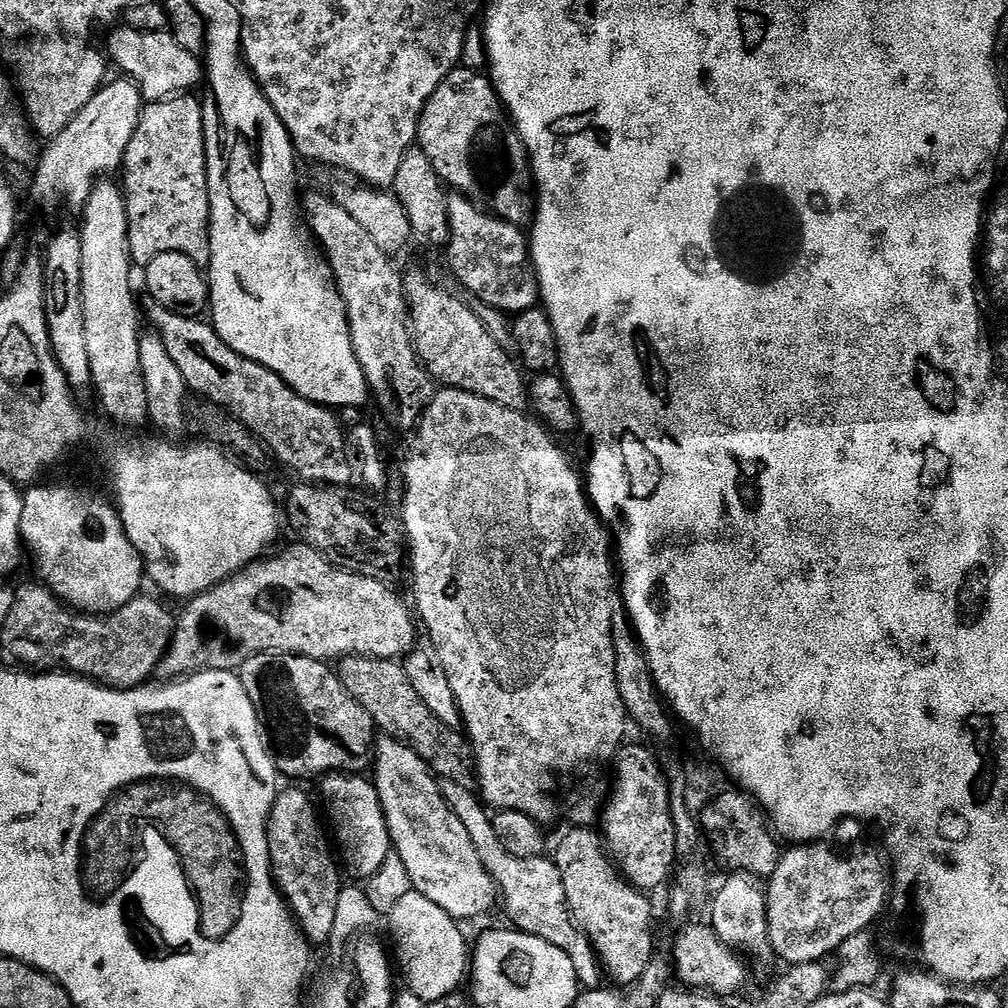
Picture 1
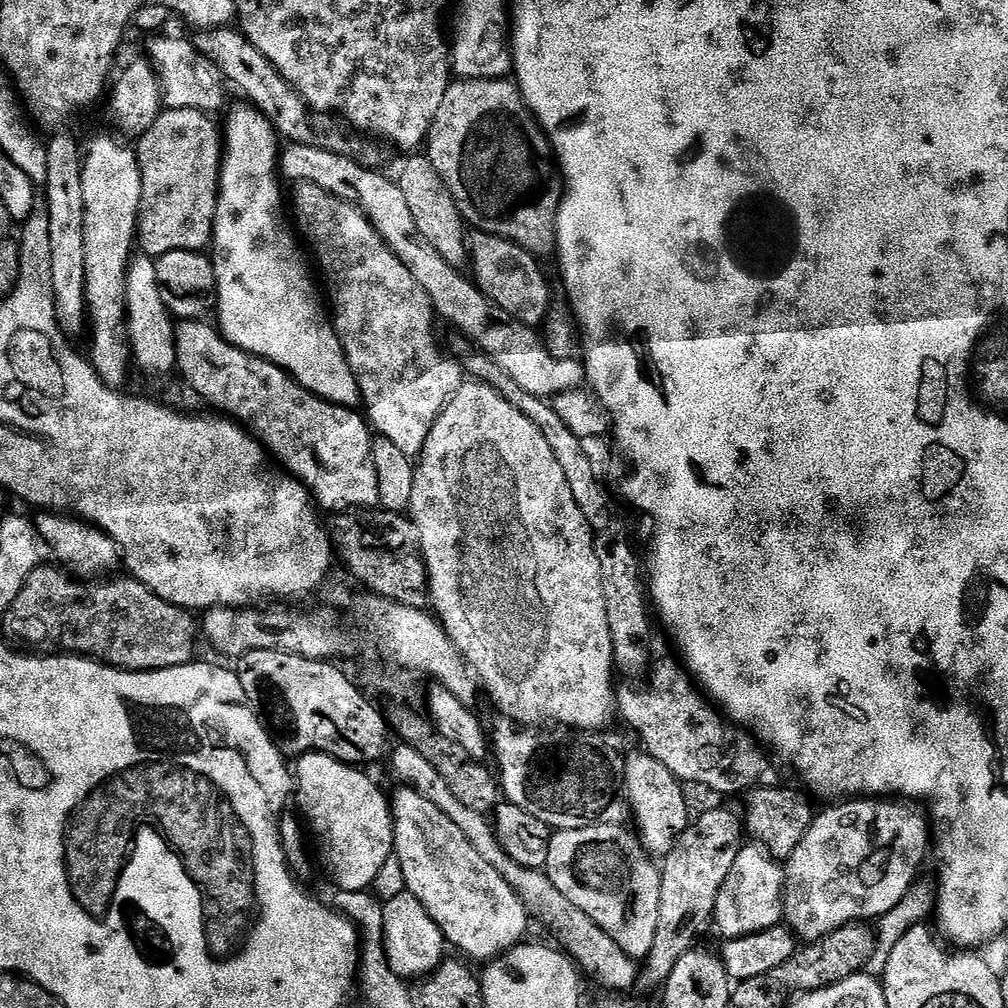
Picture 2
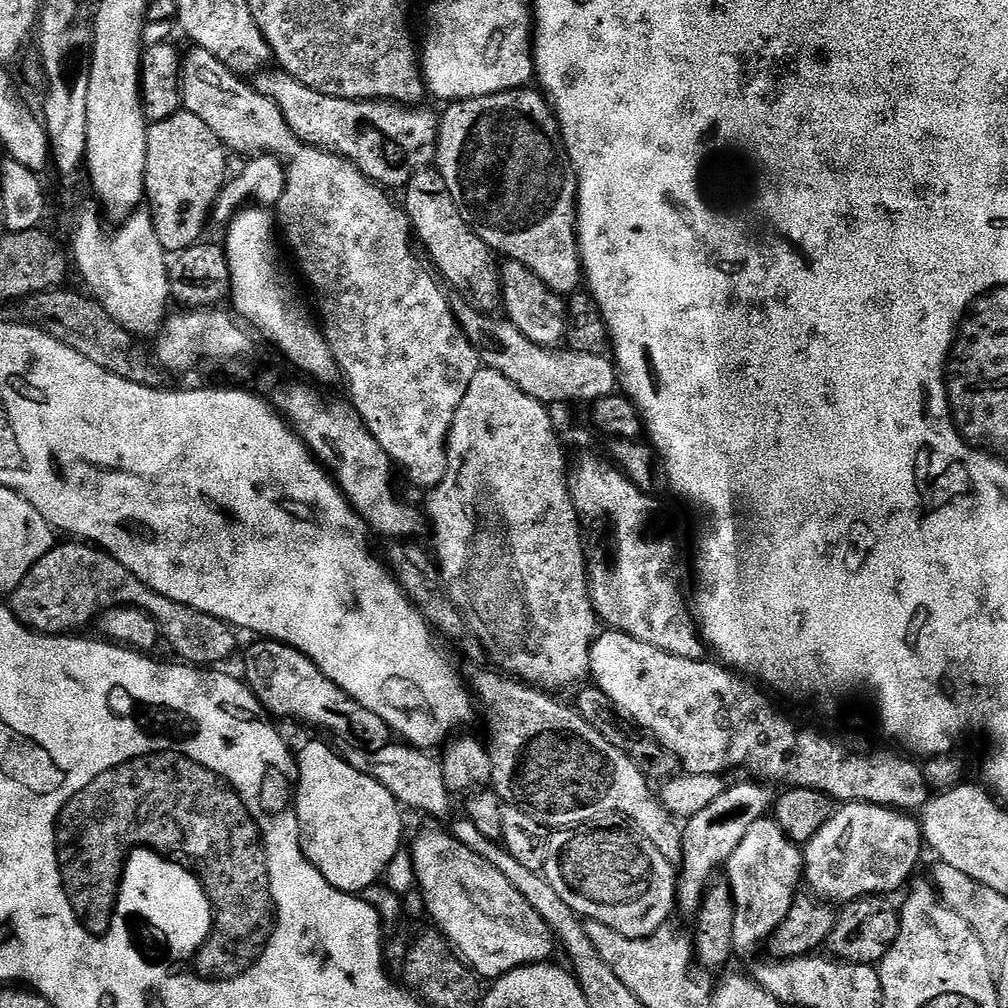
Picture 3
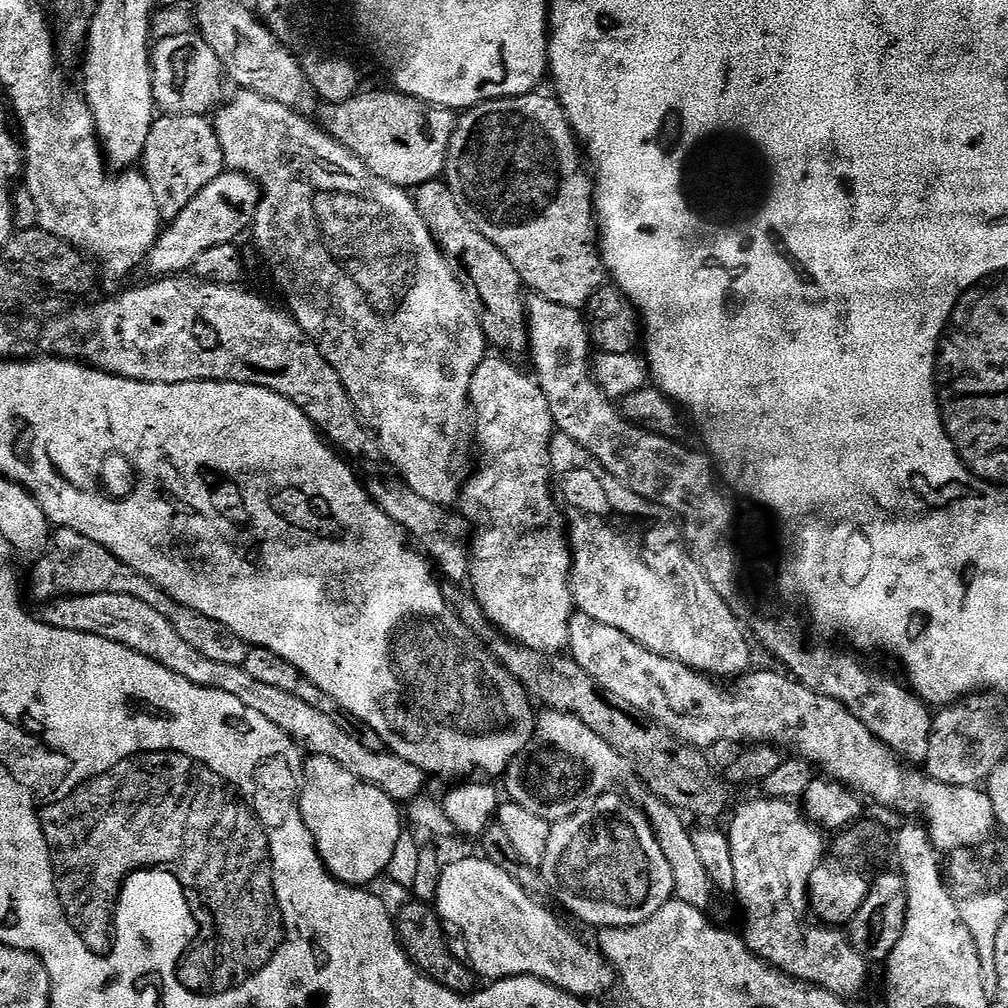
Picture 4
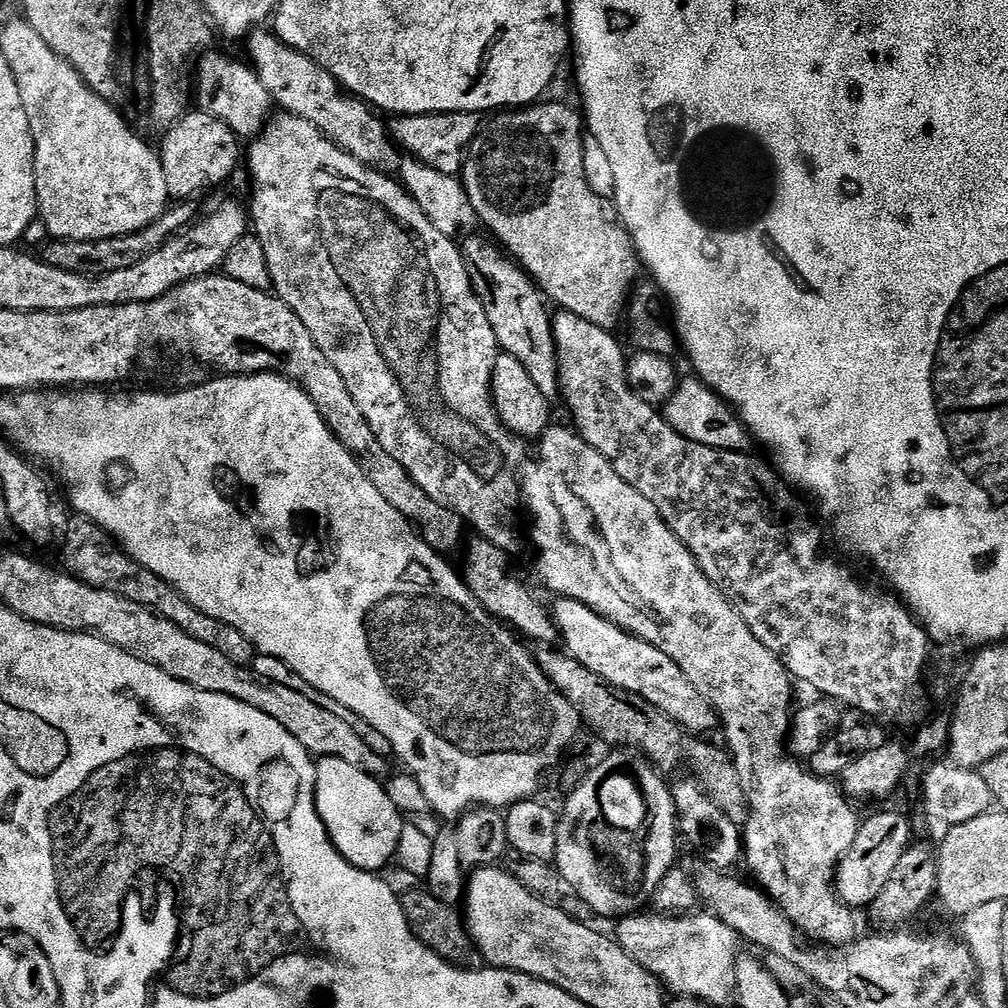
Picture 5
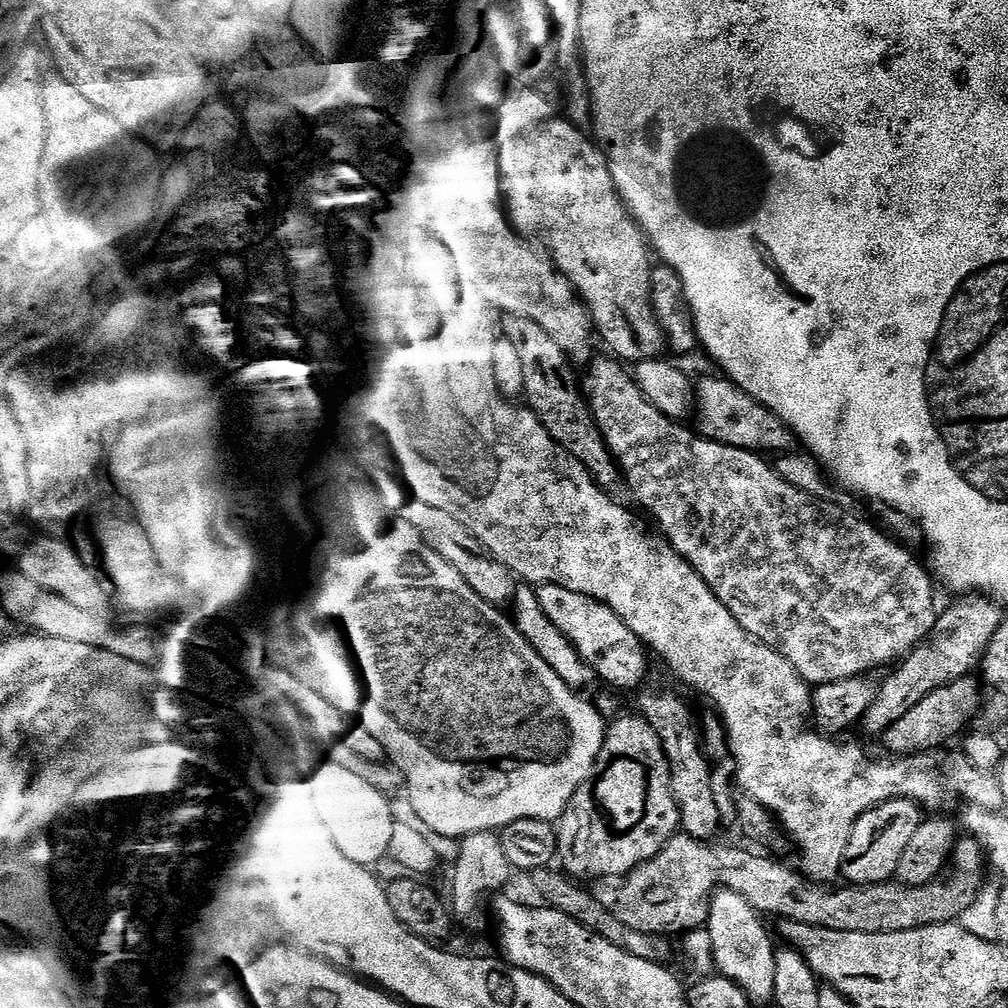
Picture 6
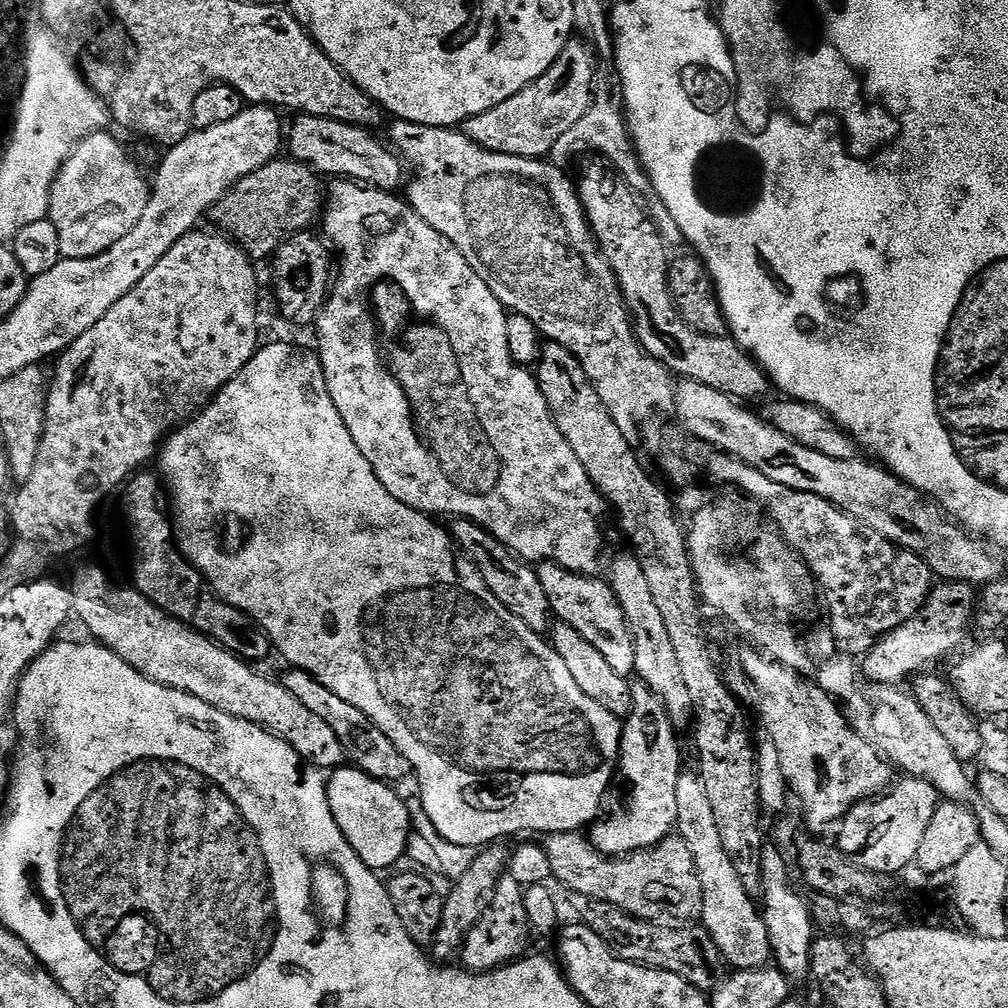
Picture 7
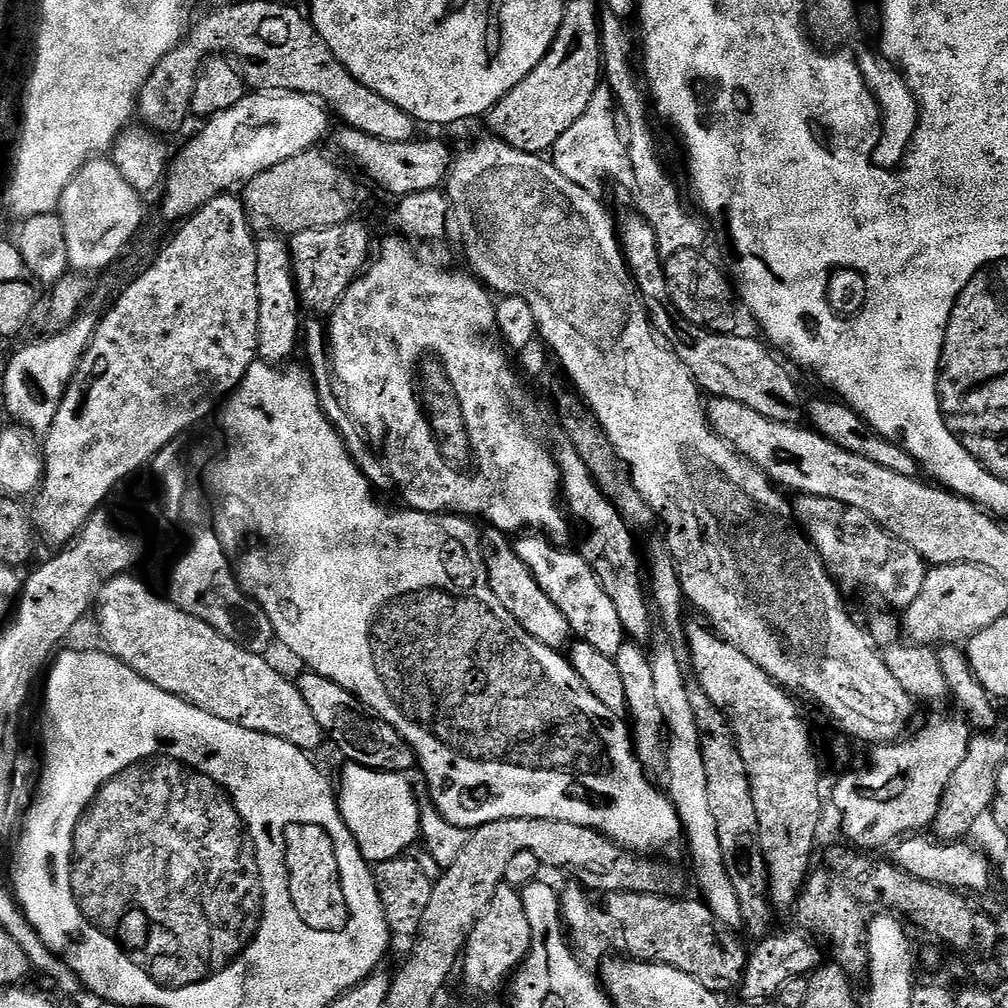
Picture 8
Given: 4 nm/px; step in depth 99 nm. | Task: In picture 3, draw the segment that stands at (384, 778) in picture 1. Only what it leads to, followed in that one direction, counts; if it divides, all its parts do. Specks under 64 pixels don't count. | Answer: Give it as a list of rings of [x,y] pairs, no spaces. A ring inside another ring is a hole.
[[[451,831],[428,832],[410,845],[410,851],[414,858],[418,891],[423,896],[427,915],[432,915],[431,923],[448,937],[449,944],[471,965],[477,976],[495,982],[525,964],[543,964],[553,959],[554,937],[538,910],[534,910],[534,906],[530,906],[530,902],[526,902],[526,898],[506,882],[504,875],[486,862],[486,858],[474,854],[474,850],[455,840]]]

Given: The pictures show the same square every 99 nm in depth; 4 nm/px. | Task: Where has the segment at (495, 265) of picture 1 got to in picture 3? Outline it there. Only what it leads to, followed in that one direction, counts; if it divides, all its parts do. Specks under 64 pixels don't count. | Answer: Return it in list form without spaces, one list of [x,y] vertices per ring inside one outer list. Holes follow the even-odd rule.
[[[505,259],[499,269],[500,298],[506,319],[538,346],[555,349],[563,345],[568,334],[568,310],[565,301],[557,293],[551,292],[542,282],[542,278],[538,278],[538,274],[526,270],[522,262]]]

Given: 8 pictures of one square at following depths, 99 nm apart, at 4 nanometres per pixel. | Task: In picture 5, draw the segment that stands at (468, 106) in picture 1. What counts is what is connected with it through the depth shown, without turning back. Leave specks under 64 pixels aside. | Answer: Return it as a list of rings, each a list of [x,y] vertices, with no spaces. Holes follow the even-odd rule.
[[[537,102],[515,110],[500,110],[491,118],[483,121],[480,133],[472,139],[462,165],[462,183],[464,193],[468,195],[468,201],[472,207],[475,219],[481,220],[494,235],[495,239],[502,245],[503,251],[507,253],[513,261],[518,262],[519,267],[528,274],[534,281],[541,293],[557,309],[578,314],[578,318],[586,318],[586,322],[594,322],[594,326],[615,329],[615,324],[621,323],[626,312],[626,305],[630,299],[630,289],[637,283],[636,268],[638,269],[638,257],[635,248],[632,247],[632,240],[628,237],[628,232],[620,222],[611,199],[599,196],[594,189],[588,185],[588,176],[584,173],[584,136],[586,140],[586,128],[582,123],[582,116],[568,104],[544,104]]]

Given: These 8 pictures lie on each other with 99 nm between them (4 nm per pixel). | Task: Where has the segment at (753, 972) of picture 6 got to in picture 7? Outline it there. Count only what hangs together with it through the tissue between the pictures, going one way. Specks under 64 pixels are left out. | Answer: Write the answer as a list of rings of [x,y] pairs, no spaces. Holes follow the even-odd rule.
[[[681,771],[678,778],[678,832],[683,839],[688,841],[695,854],[697,875],[700,877],[702,894],[704,895],[704,907],[702,909],[702,923],[708,929],[714,942],[718,946],[721,957],[728,960],[744,960],[740,962],[764,962],[769,959],[772,947],[766,922],[761,909],[752,901],[752,896],[748,893],[748,888],[744,885],[744,880],[740,877],[741,869],[738,867],[732,855],[722,844],[722,834],[718,830],[718,822],[714,818],[714,806],[710,806],[710,798],[706,794],[704,781],[700,779],[695,771]]]

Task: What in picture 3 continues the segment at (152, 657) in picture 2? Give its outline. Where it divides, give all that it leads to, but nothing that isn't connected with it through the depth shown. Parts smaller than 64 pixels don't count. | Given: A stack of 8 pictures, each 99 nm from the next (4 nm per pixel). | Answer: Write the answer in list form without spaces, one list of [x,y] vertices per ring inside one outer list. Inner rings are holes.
[[[68,542],[72,544],[57,543],[22,578],[20,587],[14,593],[15,611],[21,620],[35,632],[42,632],[48,635],[65,635],[80,630],[80,627],[92,623],[103,610],[109,610],[116,605],[131,605],[139,607],[149,613],[158,625],[161,639],[172,648],[173,652],[185,665],[188,666],[220,666],[223,660],[228,660],[232,656],[232,651],[236,648],[237,633],[223,620],[216,620],[210,614],[202,614],[192,607],[184,607],[174,603],[165,596],[158,595],[151,588],[126,571],[113,556],[109,555],[99,547],[84,542]]]

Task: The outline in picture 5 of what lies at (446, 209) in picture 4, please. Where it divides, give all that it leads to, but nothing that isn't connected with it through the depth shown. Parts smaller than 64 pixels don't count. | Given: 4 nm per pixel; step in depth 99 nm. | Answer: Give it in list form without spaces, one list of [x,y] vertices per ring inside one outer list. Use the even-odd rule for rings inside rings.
[[[468,240],[462,244],[462,255],[472,289],[482,302],[486,318],[490,318],[490,330],[494,330],[499,351],[522,362],[534,386],[542,390],[549,402],[555,401],[560,396],[560,375],[549,305],[532,278],[508,259],[495,243],[492,244],[484,240]]]

